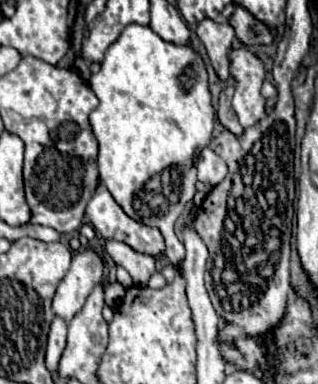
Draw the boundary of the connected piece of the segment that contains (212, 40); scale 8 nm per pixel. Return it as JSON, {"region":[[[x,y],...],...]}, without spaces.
{"region":[[[203,19],[197,25],[197,37],[207,49],[209,61],[221,81],[229,79],[229,59],[227,53],[235,39],[235,33],[229,23],[217,23],[211,19]]]}

